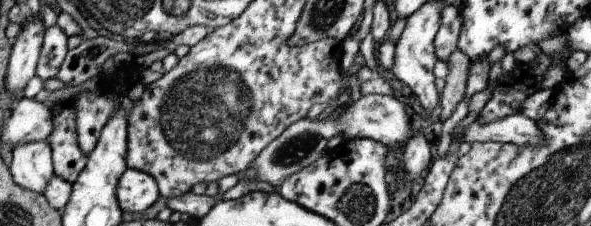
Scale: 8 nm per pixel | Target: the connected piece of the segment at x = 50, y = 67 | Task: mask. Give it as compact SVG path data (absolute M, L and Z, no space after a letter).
M58 25L48 27L46 34L44 34L42 52L40 53L36 71L36 76L38 76L44 84L56 78L56 74L60 72L60 66L62 66L64 57L69 51L66 43L67 36Z

